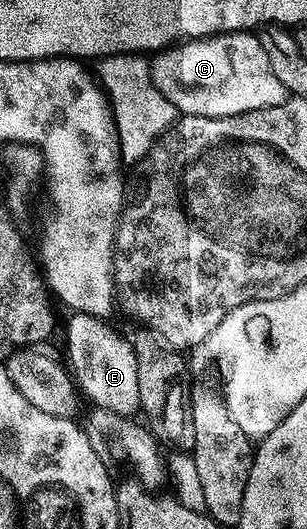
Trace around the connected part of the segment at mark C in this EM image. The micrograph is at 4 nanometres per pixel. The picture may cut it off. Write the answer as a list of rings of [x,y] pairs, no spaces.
[[[235,31],[208,39],[184,41],[151,59],[151,76],[179,115],[233,117],[253,109],[269,109],[288,102],[285,85],[273,74],[258,34]]]

